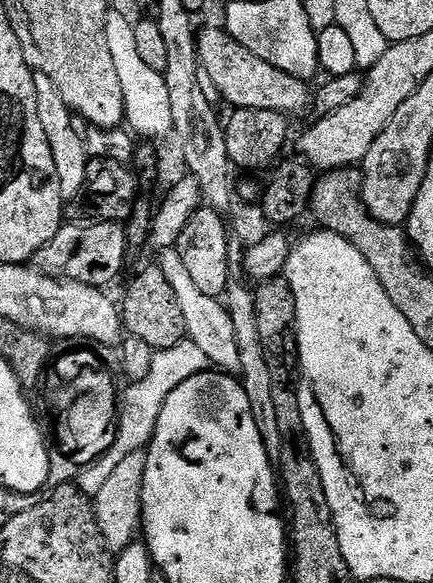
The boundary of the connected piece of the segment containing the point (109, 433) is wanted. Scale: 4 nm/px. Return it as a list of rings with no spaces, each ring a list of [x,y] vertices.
[[[71,351],[57,359],[50,364],[45,379],[47,395],[51,398],[51,415],[55,418],[55,439],[59,442],[58,450],[73,453],[70,456],[73,464],[84,469],[102,458],[114,445],[117,424],[115,383],[103,368],[102,361],[91,351]]]

